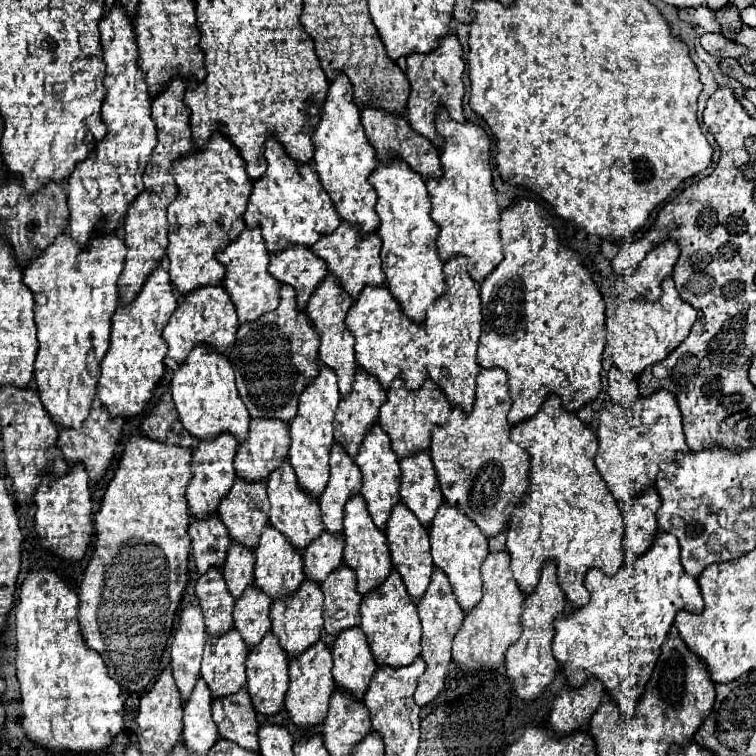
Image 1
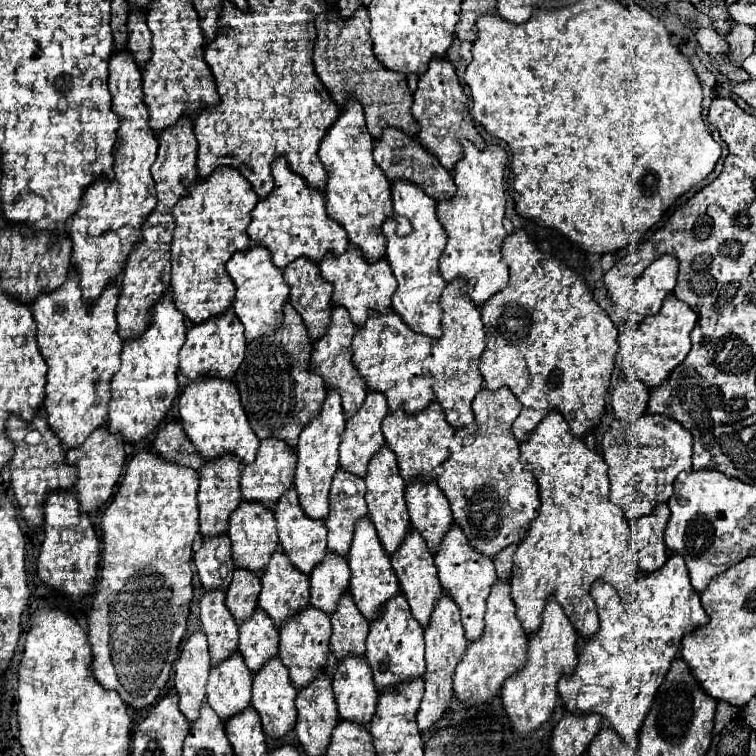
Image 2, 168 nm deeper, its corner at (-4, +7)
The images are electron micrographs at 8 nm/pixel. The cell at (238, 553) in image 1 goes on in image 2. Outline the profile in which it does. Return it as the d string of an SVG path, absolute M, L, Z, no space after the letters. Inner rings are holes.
M237 568L227 590L227 608L233 614L235 622L241 624L253 610L257 610L257 598L261 592L261 582L249 570Z

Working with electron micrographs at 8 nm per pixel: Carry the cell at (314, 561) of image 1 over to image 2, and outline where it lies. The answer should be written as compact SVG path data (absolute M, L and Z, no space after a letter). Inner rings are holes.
M327 552L325 560L311 572L311 606L333 614L337 608L337 598L349 588L351 572L343 556Z

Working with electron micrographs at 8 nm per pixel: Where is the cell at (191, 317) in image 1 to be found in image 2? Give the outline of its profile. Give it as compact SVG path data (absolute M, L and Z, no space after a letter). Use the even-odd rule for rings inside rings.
M227 310L223 316L211 318L203 324L195 324L187 330L187 342L181 348L181 372L189 380L215 376L223 380L233 380L235 370L241 366L245 358L245 346L247 340L243 336L243 326L233 310Z

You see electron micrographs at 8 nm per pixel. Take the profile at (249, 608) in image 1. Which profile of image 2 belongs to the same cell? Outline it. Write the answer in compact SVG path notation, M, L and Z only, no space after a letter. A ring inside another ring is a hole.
M261 608L239 626L239 652L251 674L259 672L271 656L277 656L279 632Z

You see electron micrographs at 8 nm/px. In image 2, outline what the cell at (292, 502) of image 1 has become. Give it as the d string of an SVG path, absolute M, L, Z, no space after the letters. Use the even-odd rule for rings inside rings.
M291 488L285 498L281 498L275 506L275 520L277 520L277 530L279 530L279 544L283 552L289 556L289 562L303 574L311 574L317 564L327 554L327 528L323 520L311 520L301 512L301 506L297 502L297 492Z

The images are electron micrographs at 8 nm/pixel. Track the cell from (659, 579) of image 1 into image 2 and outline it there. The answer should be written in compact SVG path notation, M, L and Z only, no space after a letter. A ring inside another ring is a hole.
M671 554L661 570L639 578L629 588L625 600L621 600L611 584L603 582L597 582L591 588L591 598L599 608L601 630L595 638L581 644L575 672L561 678L557 690L565 702L565 708L581 714L575 704L579 690L587 684L607 688L611 692L609 700L599 704L593 714L607 720L607 726L613 728L625 740L625 744L637 746L637 734L673 658L679 654L683 636L697 630L697 626L705 626L709 618L701 606L699 594L689 582L685 562L679 554Z

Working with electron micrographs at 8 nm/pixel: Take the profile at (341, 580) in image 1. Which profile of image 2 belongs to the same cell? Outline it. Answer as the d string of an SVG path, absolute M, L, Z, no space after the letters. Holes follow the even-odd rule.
M349 592L341 596L337 612L331 616L331 624L333 624L331 652L337 656L337 660L345 660L345 656L365 654L369 622L365 622Z

